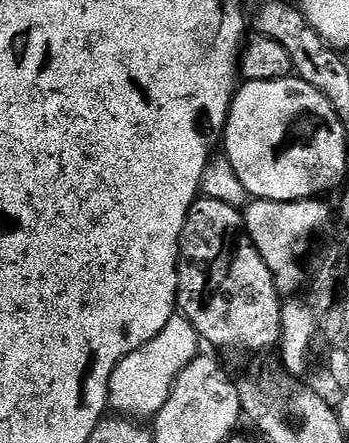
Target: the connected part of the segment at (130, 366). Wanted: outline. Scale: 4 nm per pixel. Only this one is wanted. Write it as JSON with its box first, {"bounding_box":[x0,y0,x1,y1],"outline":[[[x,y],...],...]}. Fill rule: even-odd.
{"bounding_box":[109,314,200,418],"outline":[[[175,314],[168,322],[168,326],[164,326],[164,330],[160,330],[160,334],[156,334],[156,338],[152,338],[152,342],[140,346],[140,350],[128,354],[118,363],[110,379],[109,407],[130,418],[146,418],[142,416],[153,418],[157,416],[164,406],[164,402],[168,402],[168,398],[174,392],[174,384],[177,383],[179,374],[200,355],[198,344],[200,345],[200,337],[192,326],[192,322],[188,322],[181,314]]]}

